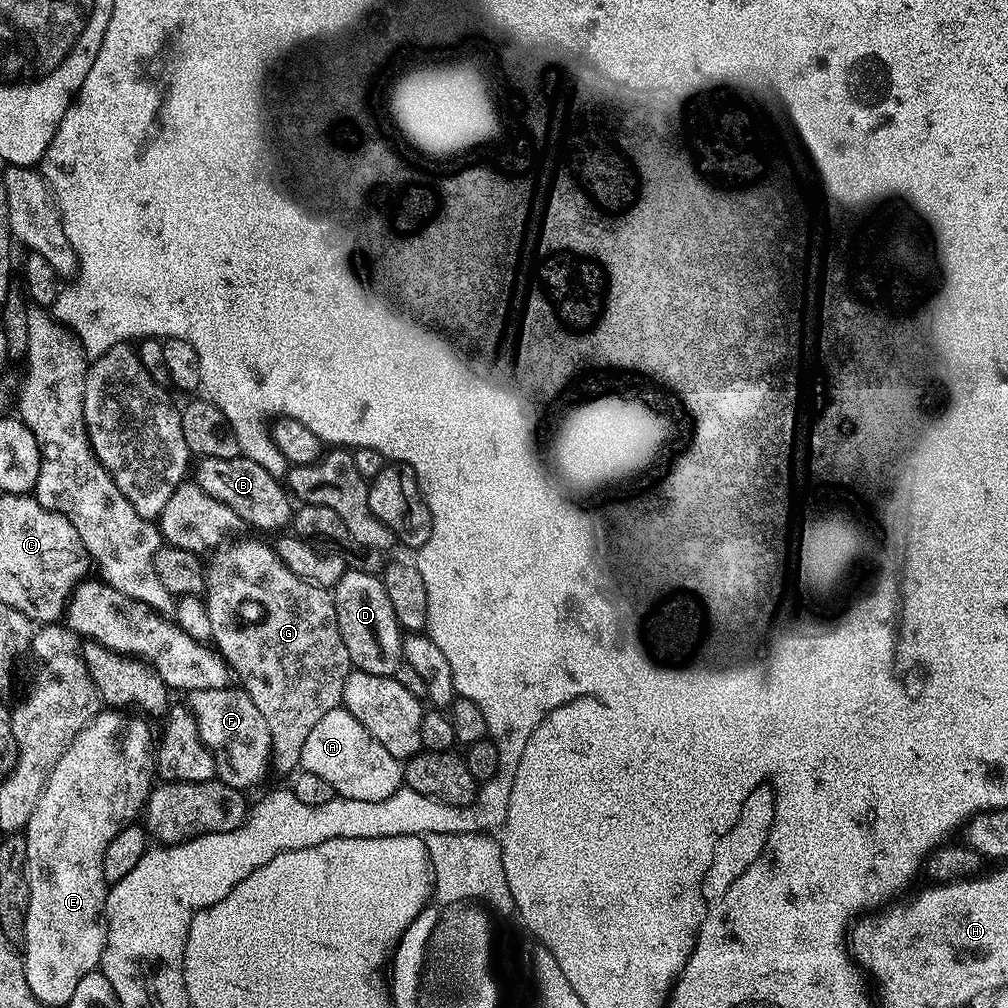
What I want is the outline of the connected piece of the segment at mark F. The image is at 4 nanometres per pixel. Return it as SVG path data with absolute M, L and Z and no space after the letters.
M217 686L210 690L198 688L189 691L186 707L192 713L202 742L212 753L218 754L216 776L219 780L231 788L249 790L248 788L254 787L263 776L264 767L266 769L269 767L272 755L272 729L266 722L266 718L262 718L262 710L258 710L258 706L254 706L254 702L243 688L239 686L224 687L228 686Z

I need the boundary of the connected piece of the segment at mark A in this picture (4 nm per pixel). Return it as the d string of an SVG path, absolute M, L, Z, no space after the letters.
M342 706L330 710L330 714L325 714L314 730L310 730L306 746L302 746L300 768L330 782L336 796L354 798L358 802L382 802L397 792L404 779L401 761L396 760L394 754L390 754L390 750L386 750L358 718Z

